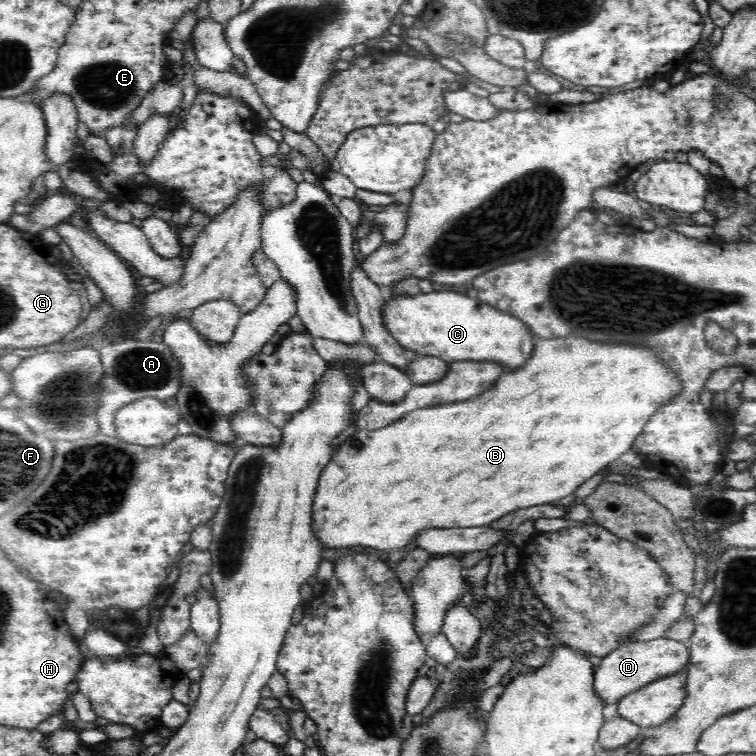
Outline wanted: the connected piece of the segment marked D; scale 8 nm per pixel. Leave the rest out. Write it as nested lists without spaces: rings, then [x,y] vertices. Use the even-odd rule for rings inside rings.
[[[666,637],[646,642],[628,641],[601,658],[601,663],[595,668],[593,688],[605,706],[617,704],[630,692],[684,670],[689,658],[688,643],[684,641],[670,640]]]

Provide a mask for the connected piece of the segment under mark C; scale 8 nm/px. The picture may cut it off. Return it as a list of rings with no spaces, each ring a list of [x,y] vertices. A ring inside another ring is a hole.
[[[450,290],[410,296],[386,295],[384,326],[402,347],[424,356],[438,356],[447,363],[456,360],[491,360],[514,371],[530,360],[534,336],[522,320]]]

